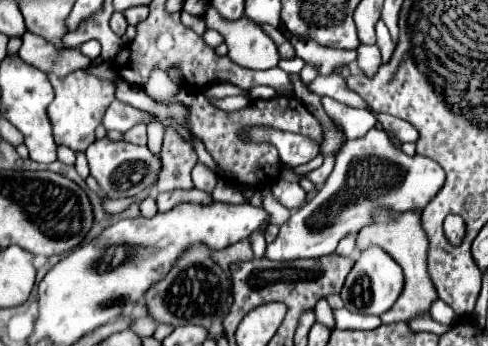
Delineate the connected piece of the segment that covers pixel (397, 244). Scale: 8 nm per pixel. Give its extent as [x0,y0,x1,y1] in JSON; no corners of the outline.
[357,207,439,323]

